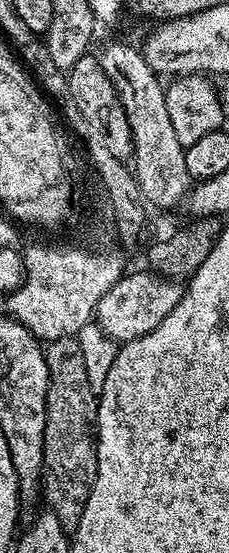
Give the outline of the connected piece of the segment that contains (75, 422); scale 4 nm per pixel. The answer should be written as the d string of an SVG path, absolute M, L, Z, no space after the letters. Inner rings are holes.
M79 338L51 340L44 347L48 366L48 396L46 397L46 429L44 430L43 502L55 513L68 533L75 532L82 521L82 509L92 492L98 473L94 416L97 392L86 381L86 365Z

